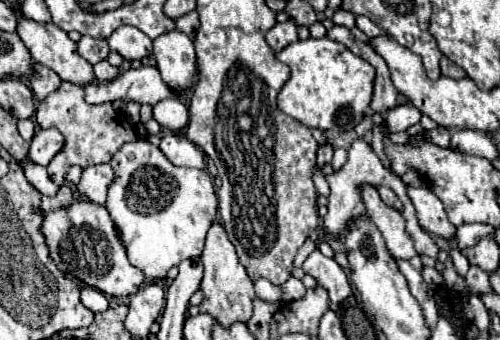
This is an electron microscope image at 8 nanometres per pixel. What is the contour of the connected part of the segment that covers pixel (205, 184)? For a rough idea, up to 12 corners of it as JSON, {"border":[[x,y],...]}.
{"border":[[144,138],[106,208],[148,280],[202,254],[212,176]]}

